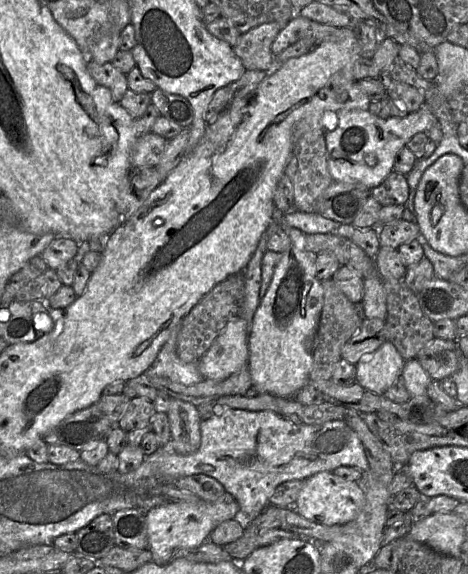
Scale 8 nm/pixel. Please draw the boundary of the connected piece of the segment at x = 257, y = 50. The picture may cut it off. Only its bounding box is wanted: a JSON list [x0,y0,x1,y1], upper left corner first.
[233,22,283,71]

